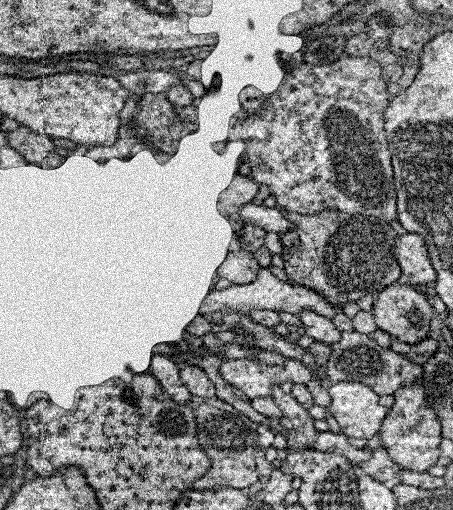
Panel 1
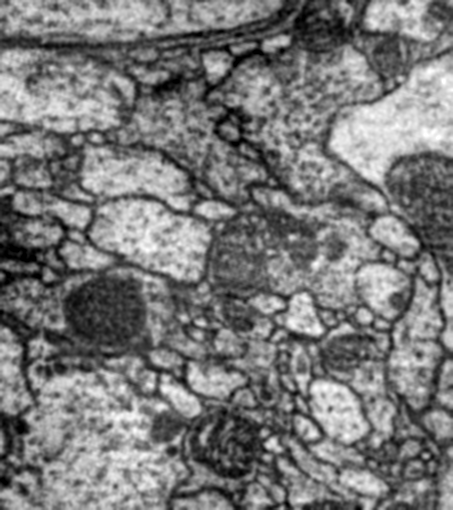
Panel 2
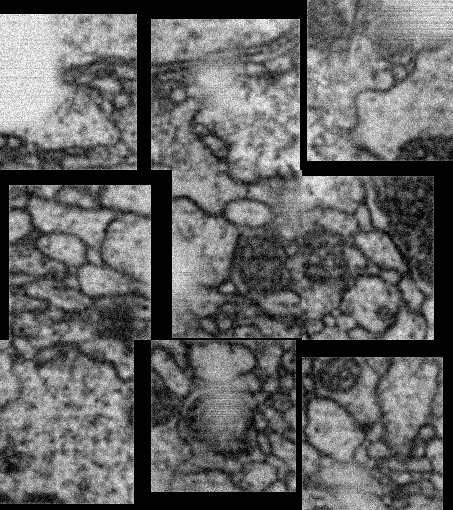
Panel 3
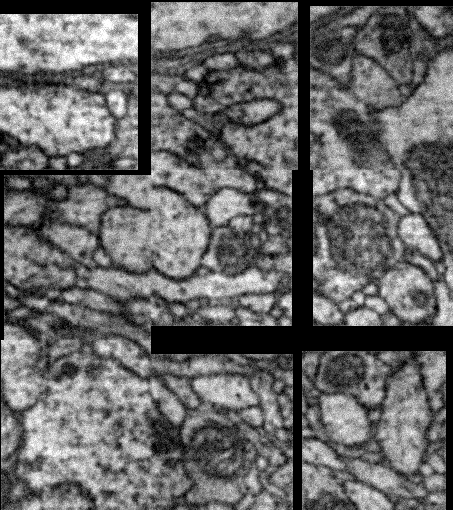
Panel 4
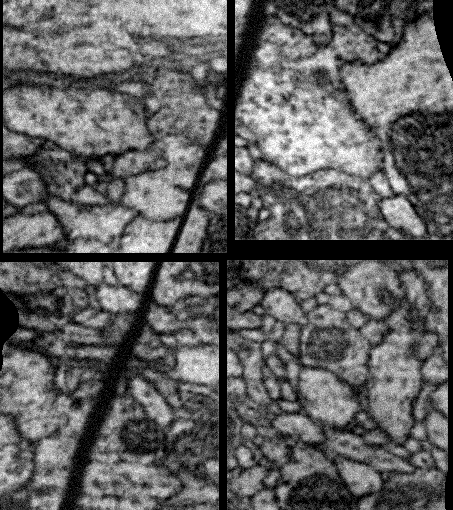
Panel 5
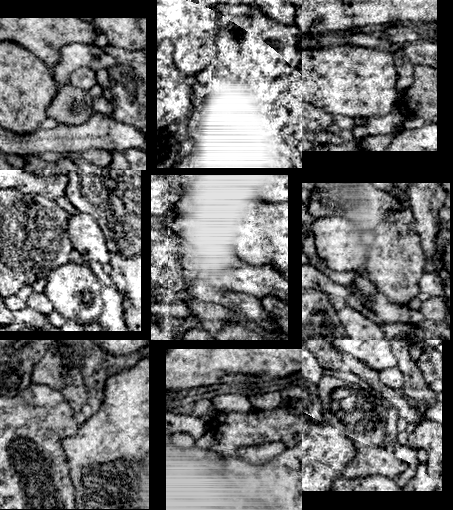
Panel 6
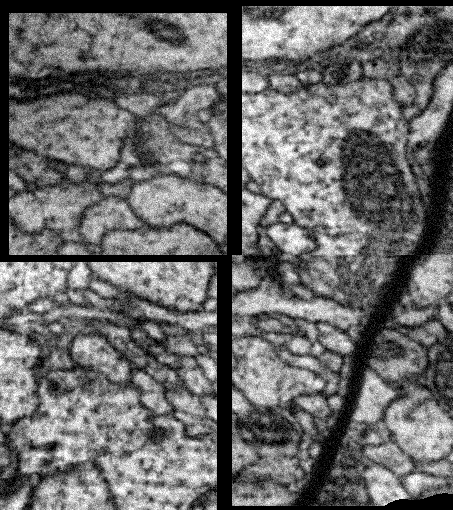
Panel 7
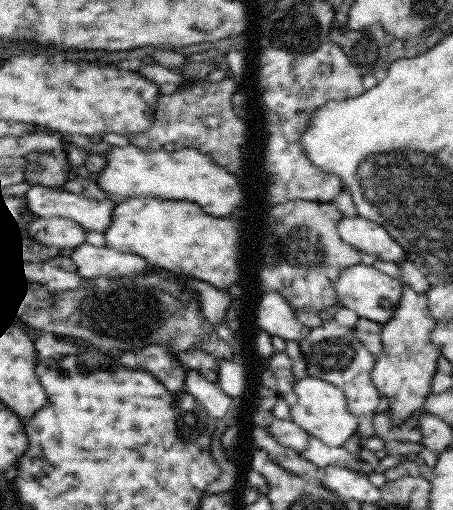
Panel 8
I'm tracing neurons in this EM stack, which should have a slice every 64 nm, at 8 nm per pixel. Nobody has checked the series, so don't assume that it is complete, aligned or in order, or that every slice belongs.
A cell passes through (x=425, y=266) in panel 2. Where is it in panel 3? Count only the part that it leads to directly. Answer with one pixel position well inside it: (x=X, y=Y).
(x=414, y=298)

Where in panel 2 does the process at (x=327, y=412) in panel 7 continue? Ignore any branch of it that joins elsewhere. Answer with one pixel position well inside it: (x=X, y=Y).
(x=246, y=399)

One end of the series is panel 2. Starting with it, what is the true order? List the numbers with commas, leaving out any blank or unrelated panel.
2, 8, 3, 5, 4, 6, 1, 7

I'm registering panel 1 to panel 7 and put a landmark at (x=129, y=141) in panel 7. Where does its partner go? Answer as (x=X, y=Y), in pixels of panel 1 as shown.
(x=129, y=119)

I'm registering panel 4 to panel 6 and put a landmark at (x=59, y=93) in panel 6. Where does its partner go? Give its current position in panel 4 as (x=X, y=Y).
(x=217, y=239)

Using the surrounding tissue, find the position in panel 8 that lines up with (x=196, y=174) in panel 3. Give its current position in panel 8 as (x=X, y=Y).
(x=207, y=177)

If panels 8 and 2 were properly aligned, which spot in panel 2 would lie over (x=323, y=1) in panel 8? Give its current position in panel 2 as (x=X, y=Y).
(x=344, y=2)

